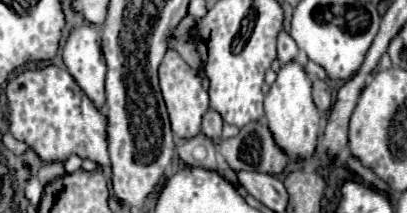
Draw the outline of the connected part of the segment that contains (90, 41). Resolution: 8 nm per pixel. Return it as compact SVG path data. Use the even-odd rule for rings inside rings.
M80 25L72 29L66 47L64 47L64 63L82 91L90 97L90 101L100 109L106 103L104 93L104 77L106 77L106 61L100 49L100 33L88 25Z

